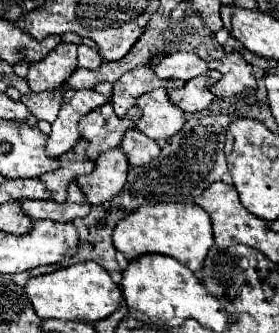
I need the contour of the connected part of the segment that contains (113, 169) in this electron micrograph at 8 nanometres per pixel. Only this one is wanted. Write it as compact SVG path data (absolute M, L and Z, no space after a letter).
M110 149L96 159L96 169L90 175L78 177L76 183L92 205L100 205L122 191L128 167L126 155L120 149Z

